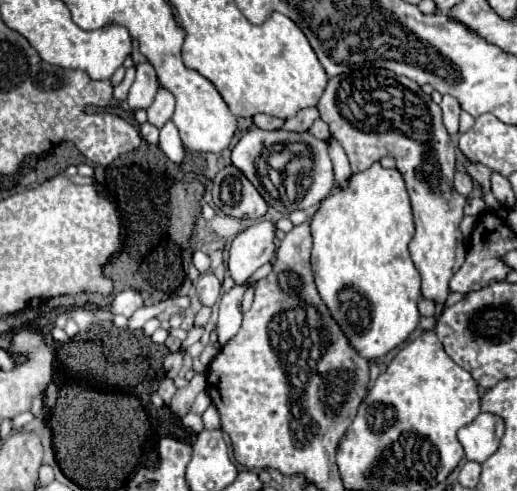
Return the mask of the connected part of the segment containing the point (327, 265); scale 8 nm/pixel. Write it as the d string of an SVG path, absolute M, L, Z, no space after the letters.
M374 162L368 170L352 174L344 190L334 188L324 202L320 202L316 214L310 220L314 248L312 270L318 292L332 316L348 336L350 344L368 360L386 356L418 326L418 300L420 300L420 272L412 264L408 254L408 242L414 234L414 220L410 198L402 174L396 168L382 168Z

